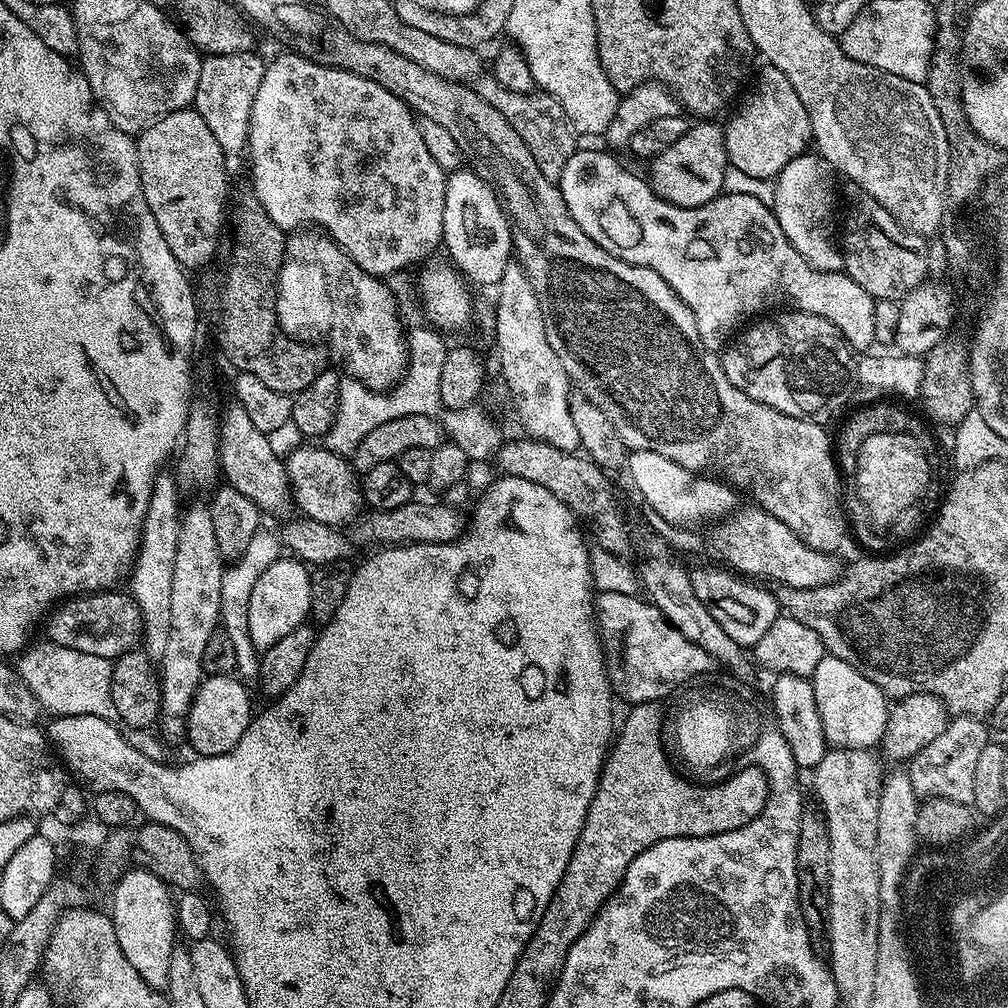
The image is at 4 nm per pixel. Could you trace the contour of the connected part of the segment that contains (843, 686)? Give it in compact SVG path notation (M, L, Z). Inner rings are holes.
M825 654L810 681L827 743L835 749L870 750L883 739L890 704L881 688L863 676L854 666Z

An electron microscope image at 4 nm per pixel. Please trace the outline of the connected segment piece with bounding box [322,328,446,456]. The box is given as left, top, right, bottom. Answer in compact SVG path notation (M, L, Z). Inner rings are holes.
M418 328L408 336L409 356L405 377L389 392L376 393L352 376L343 375L339 382L335 418L322 438L323 447L343 456L350 456L374 428L396 418L428 415L437 417L444 405L440 394L440 372L443 355L434 355L436 349L443 351L446 344L440 340L435 329Z

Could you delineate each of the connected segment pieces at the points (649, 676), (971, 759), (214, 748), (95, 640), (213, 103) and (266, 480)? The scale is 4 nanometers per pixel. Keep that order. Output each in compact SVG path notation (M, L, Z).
M601 592L597 597L598 606L601 614L604 616L599 618L598 624L601 629L607 628L612 634L620 634L622 632L629 634L626 638L624 648L622 650L622 660L626 669L623 670L622 676L626 685L623 686L622 692L626 699L632 704L657 703L659 699L668 695L674 688L683 687L686 681L694 676L702 675L714 666L713 658L708 655L696 643L688 641L678 630L676 630L662 614L658 607L654 606L648 600L640 600L639 595L626 595L618 592Z
M970 716L953 717L942 732L909 761L910 769L907 769L906 775L911 780L913 790L920 798L950 800L973 805L976 763L978 763L980 752L987 749L989 742L987 725L981 719Z
M235 675L209 676L201 684L186 721L186 737L197 757L226 754L246 734L254 715L252 700Z
M105 590L91 594L81 594L75 598L69 598L59 605L47 617L47 639L58 646L66 646L70 650L82 650L82 654L98 654L98 658L106 658L115 661L117 656L133 651L140 640L140 631L144 628L145 613L137 604L135 597L127 591Z
M255 51L235 52L234 54L205 55L200 61L198 90L194 107L196 113L210 126L210 134L218 138L225 157L233 158L248 147L248 123L254 98L258 98L258 86L262 86L266 60L255 56Z
M237 402L230 404L229 408L223 409L220 417L220 470L223 479L234 490L238 490L238 494L246 494L246 498L250 498L250 502L257 504L261 513L268 515L269 512L272 516L284 516L291 508L292 510L294 508L293 488L285 461L282 456L280 460L279 454L272 449L270 436L258 430L250 422L249 415L246 414L242 406Z

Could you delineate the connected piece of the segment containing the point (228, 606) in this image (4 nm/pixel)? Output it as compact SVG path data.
M261 530L254 534L252 539L254 550L249 550L238 566L225 567L222 574L222 602L220 603L220 624L223 630L230 636L234 646L236 669L235 675L241 681L255 681L260 674L261 653L256 651L254 642L250 642L250 626L248 625L248 611L250 610L250 590L254 590L254 582L266 570L268 564L273 564L281 559L282 544L272 532Z

